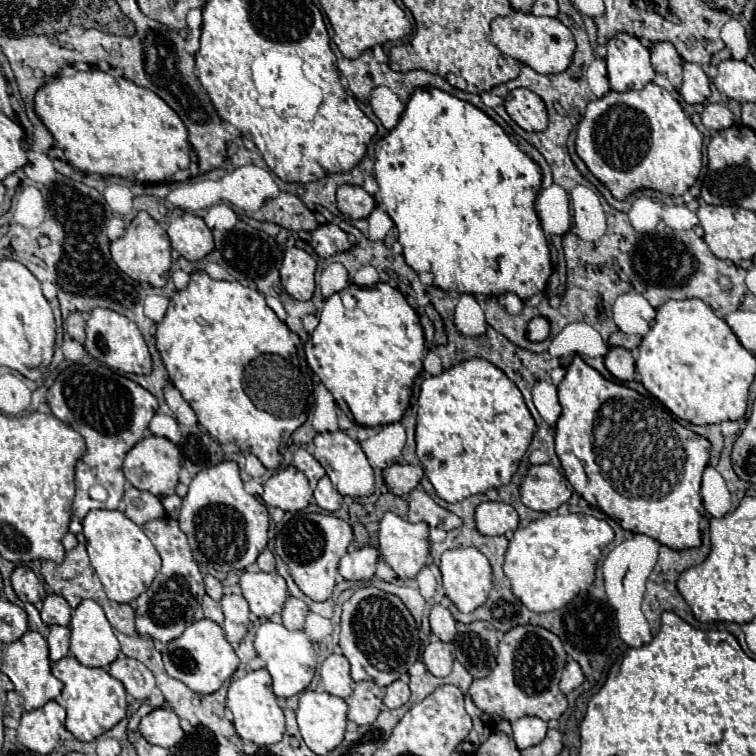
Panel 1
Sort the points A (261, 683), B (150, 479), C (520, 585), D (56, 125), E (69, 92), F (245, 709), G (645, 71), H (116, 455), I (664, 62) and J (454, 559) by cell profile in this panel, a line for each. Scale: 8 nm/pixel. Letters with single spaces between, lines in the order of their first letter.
A F
B
C
D E
G
H
I
J

